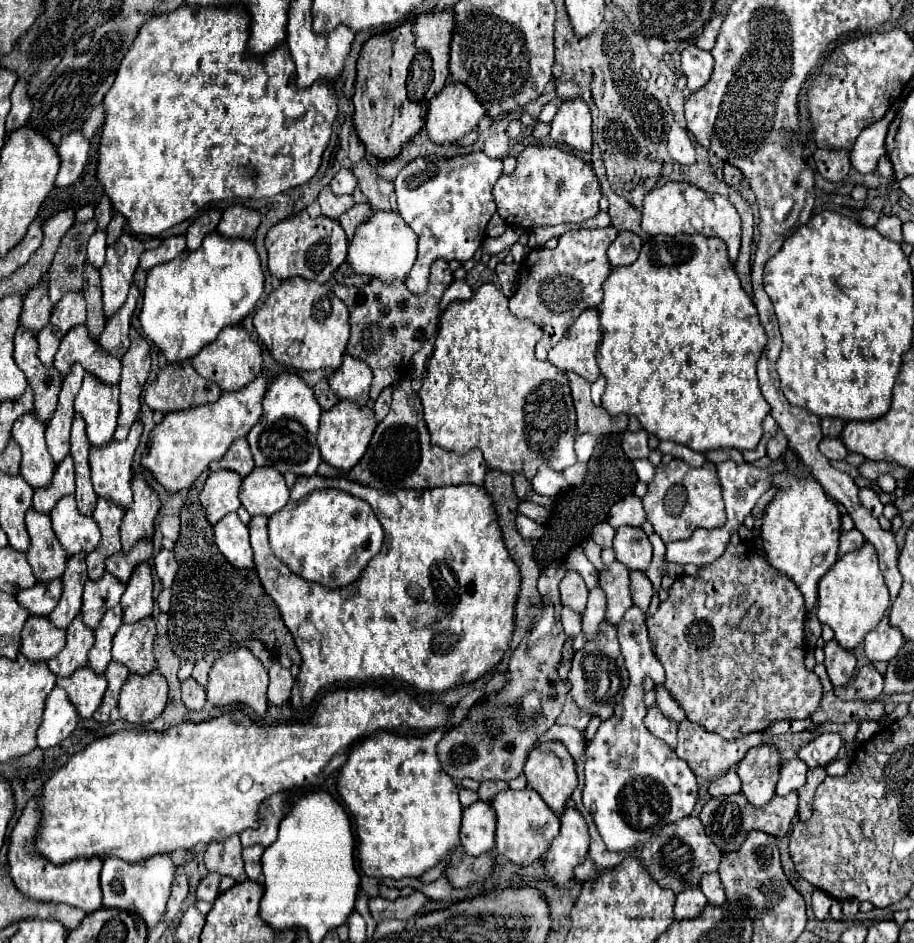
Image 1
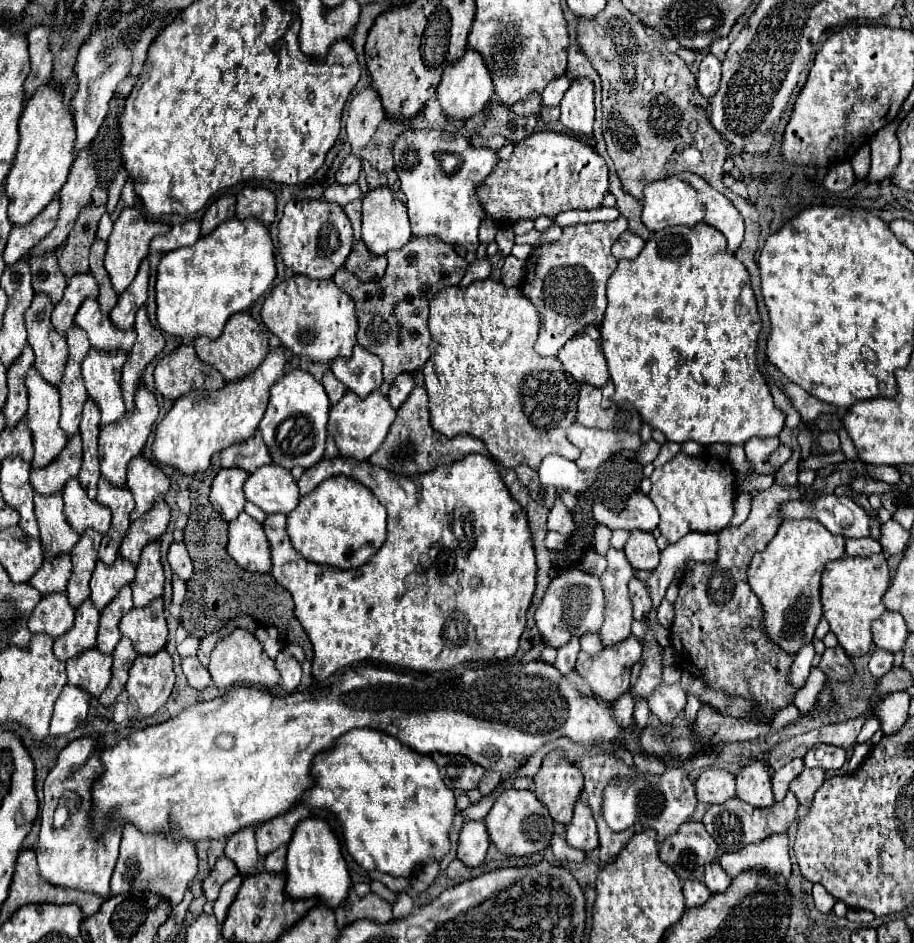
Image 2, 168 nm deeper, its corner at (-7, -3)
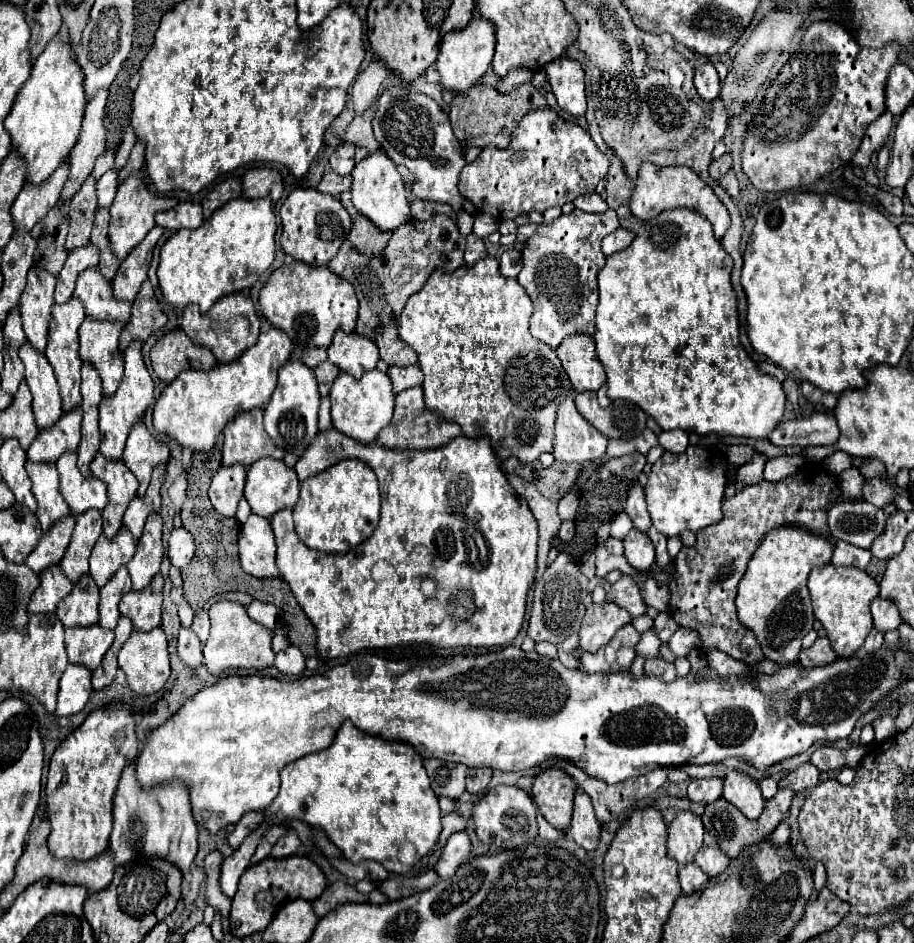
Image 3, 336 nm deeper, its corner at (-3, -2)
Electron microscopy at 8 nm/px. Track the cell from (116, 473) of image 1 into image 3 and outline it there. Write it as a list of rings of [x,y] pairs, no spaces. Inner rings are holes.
[[[135,339],[123,351],[123,359],[125,359],[123,379],[121,379],[117,391],[113,395],[103,395],[103,399],[99,403],[99,429],[101,429],[99,453],[103,453],[107,459],[119,459],[123,455],[129,429],[133,427],[133,423],[137,419],[141,419],[145,415],[147,405],[153,403],[153,379],[151,379],[149,371],[145,369],[141,347],[143,347],[143,343],[139,339]]]

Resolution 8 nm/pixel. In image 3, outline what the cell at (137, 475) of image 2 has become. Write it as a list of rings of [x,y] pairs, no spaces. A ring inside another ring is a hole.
[[[137,421],[127,437],[123,461],[139,479],[137,495],[145,495],[151,479],[151,471],[155,465],[165,463],[169,459],[169,445],[155,439],[143,421]]]

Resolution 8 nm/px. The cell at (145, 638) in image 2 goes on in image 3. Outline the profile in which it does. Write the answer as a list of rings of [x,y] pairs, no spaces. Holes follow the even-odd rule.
[[[157,573],[147,587],[141,591],[129,591],[119,601],[121,615],[127,615],[135,629],[139,631],[151,631],[161,623],[161,589],[163,589],[163,577]]]

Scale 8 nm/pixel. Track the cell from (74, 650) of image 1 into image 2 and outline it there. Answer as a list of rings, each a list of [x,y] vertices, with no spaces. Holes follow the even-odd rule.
[[[85,600],[75,610],[75,626],[67,636],[55,640],[55,658],[59,662],[67,662],[85,650],[95,648],[97,640],[97,626],[99,626],[99,610],[91,604],[91,600]]]

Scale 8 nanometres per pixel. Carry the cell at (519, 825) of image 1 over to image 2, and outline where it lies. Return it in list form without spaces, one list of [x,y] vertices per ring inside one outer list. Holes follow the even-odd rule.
[[[505,790],[489,810],[485,818],[491,842],[497,846],[499,852],[505,856],[531,856],[549,848],[549,840],[553,836],[553,820],[549,816],[547,806],[531,790]]]

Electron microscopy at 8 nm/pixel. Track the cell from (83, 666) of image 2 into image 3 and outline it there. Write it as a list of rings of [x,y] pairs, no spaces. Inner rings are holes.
[[[97,623],[91,627],[69,627],[65,629],[65,645],[71,663],[83,663],[85,667],[99,667],[103,659],[103,651],[113,643],[113,631],[99,627]]]

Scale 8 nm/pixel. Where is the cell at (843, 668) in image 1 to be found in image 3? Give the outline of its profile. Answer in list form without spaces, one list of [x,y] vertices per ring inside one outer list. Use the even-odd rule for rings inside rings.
[[[817,637],[817,641],[811,647],[801,649],[801,653],[799,653],[799,661],[803,667],[827,665],[827,663],[833,663],[835,659],[837,659],[837,653],[833,651],[827,637]]]

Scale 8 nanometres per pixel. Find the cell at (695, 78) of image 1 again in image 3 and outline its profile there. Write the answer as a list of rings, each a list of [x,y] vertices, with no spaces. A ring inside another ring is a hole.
[[[711,61],[697,67],[697,71],[695,71],[695,87],[697,87],[697,93],[699,93],[699,97],[703,101],[713,101],[713,99],[719,97],[721,81],[719,81],[719,75],[717,75]]]

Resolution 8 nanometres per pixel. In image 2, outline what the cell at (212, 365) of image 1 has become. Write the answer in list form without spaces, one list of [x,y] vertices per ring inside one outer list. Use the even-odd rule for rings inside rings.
[[[243,312],[243,316],[233,316],[231,320],[227,320],[227,328],[223,328],[223,336],[219,336],[219,340],[195,340],[195,352],[201,362],[211,364],[215,370],[219,370],[225,382],[235,382],[259,368],[269,350],[267,340],[269,332],[265,332],[249,316],[249,312]]]

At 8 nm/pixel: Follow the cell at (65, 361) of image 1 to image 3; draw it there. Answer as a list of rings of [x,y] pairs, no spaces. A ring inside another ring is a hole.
[[[97,265],[79,273],[73,295],[81,299],[85,313],[91,319],[117,319],[127,323],[127,319],[131,317],[131,303],[115,299],[111,281],[107,281],[99,273]]]

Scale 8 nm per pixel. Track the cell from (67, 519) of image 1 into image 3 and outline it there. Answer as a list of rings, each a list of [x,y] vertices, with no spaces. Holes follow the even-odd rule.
[[[67,451],[65,455],[61,455],[55,465],[61,477],[61,493],[75,515],[81,515],[91,507],[103,511],[103,507],[107,505],[107,487],[95,475],[81,475],[81,471],[77,469],[75,451]]]

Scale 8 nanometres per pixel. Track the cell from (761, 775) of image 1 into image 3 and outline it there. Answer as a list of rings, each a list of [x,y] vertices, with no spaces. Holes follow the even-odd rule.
[[[731,771],[725,775],[721,797],[735,805],[747,819],[757,819],[765,803],[759,785],[741,771]]]

